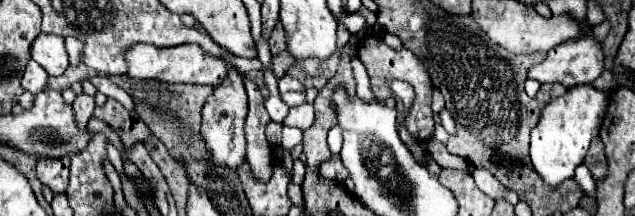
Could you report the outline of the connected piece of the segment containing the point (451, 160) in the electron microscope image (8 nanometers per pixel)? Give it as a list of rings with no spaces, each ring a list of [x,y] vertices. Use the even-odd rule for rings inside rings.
[[[429,139],[429,141],[427,141],[427,151],[429,151],[429,155],[431,155],[441,167],[445,167],[445,169],[447,169],[447,167],[451,167],[451,169],[463,169],[463,171],[469,171],[469,169],[471,169],[465,159],[451,155],[451,153],[445,149],[445,145],[439,143],[437,139]]]

